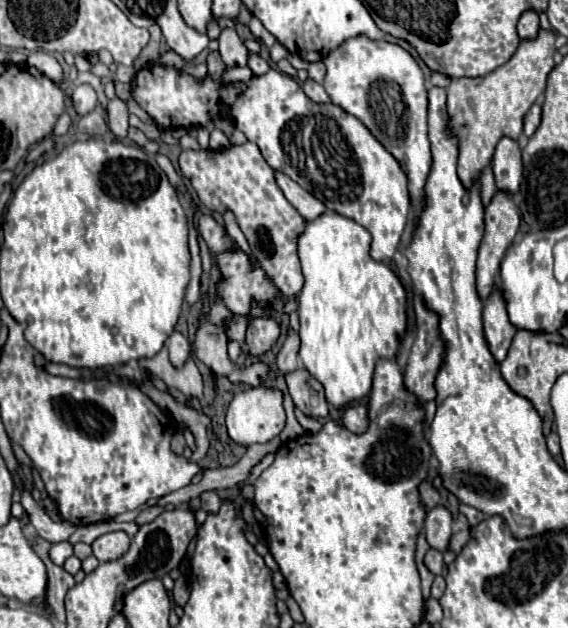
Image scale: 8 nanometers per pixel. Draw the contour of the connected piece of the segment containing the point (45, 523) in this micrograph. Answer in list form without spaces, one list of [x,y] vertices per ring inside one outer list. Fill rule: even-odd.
[[[23,489],[21,491],[21,505],[25,509],[25,513],[29,515],[29,521],[31,525],[37,529],[37,533],[51,541],[51,543],[57,543],[57,541],[67,541],[69,535],[75,531],[75,525],[71,525],[69,521],[53,521],[45,509],[33,499],[31,491],[29,489]]]

